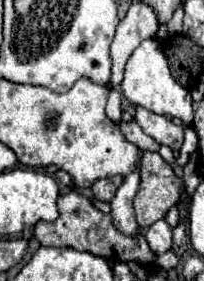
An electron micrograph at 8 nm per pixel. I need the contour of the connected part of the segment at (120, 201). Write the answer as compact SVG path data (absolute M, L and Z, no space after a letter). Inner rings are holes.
M133 171L131 175L125 177L123 185L117 189L117 195L111 201L113 225L129 237L139 237L139 225L135 221L133 211L133 197L137 195L137 189L139 189L139 171Z

